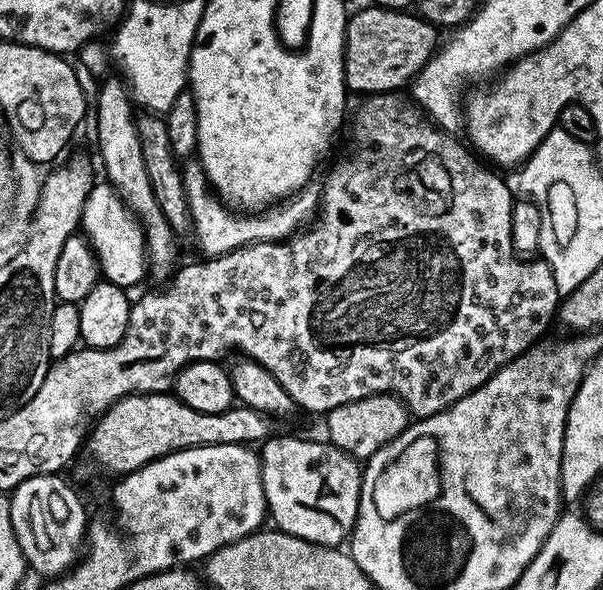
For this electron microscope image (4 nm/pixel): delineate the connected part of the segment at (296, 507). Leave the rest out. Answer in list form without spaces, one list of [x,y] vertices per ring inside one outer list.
[[[272,435],[258,450],[265,499],[274,528],[318,545],[339,547],[350,538],[355,528],[361,465],[326,440],[306,441],[303,437]]]

